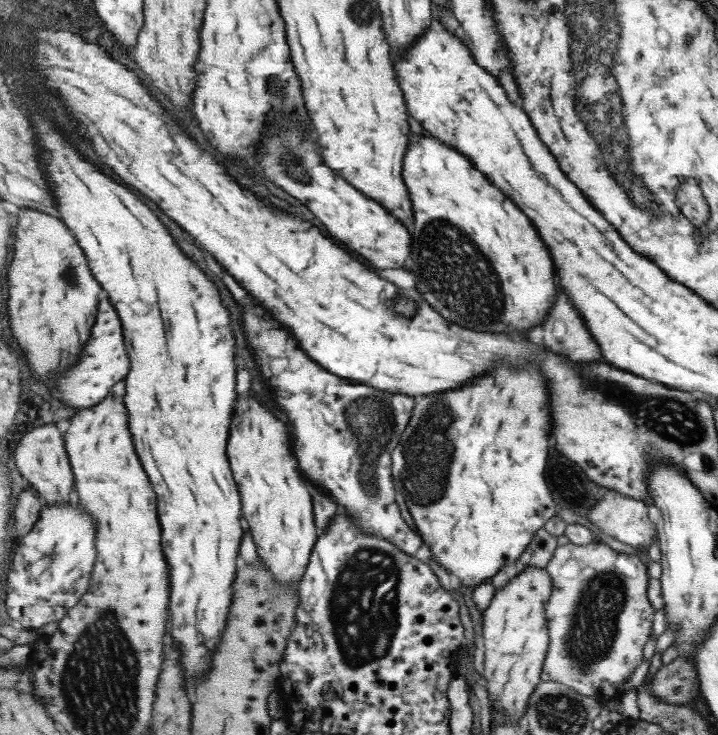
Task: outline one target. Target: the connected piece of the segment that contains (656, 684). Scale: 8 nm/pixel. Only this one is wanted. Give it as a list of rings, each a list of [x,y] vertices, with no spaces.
[[[681,657],[661,666],[651,683],[661,701],[674,705],[687,705],[702,692],[698,667]]]

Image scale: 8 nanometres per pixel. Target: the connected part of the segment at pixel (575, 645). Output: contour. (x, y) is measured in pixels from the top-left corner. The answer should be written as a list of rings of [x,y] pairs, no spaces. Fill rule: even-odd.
[[[593,541],[585,546],[571,543],[558,547],[546,569],[554,580],[554,594],[548,605],[551,644],[542,680],[559,681],[600,702],[618,698],[623,693],[623,684],[643,664],[645,644],[653,630],[655,608],[647,596],[649,568],[639,556],[617,552],[605,543]]]

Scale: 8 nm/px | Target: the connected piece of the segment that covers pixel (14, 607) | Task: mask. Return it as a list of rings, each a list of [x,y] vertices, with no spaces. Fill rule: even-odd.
[[[69,503],[49,505],[41,519],[33,525],[31,532],[17,540],[17,552],[13,558],[13,566],[9,562],[11,572],[6,574],[6,608],[9,621],[19,622],[29,629],[38,629],[49,622],[61,622],[90,591],[91,580],[94,579],[95,562],[98,559],[97,528],[99,523],[81,504],[73,506]]]

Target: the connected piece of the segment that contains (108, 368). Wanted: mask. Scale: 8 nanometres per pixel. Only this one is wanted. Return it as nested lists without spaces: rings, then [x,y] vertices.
[[[104,295],[98,306],[98,318],[94,330],[91,331],[91,340],[87,342],[87,347],[83,347],[82,358],[79,363],[71,365],[71,370],[63,371],[61,377],[55,381],[55,386],[51,387],[61,392],[60,403],[65,407],[87,409],[109,397],[113,386],[126,380],[131,367],[121,316],[111,300]]]

